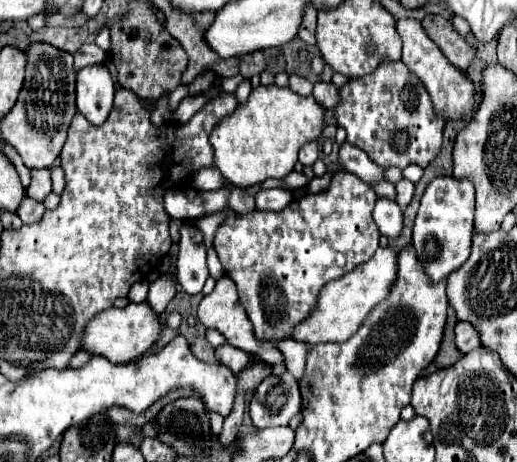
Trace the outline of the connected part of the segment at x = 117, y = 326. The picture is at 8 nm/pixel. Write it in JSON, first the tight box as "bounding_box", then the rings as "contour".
{"bounding_box":[83,301,163,363],"contour":[[[147,301],[129,303],[123,309],[111,307],[111,309],[105,309],[103,313],[97,313],[97,317],[89,321],[83,337],[83,349],[87,349],[93,355],[105,355],[113,363],[131,361],[141,357],[147,349],[151,349],[157,343],[161,329],[163,329],[163,321]]]}

